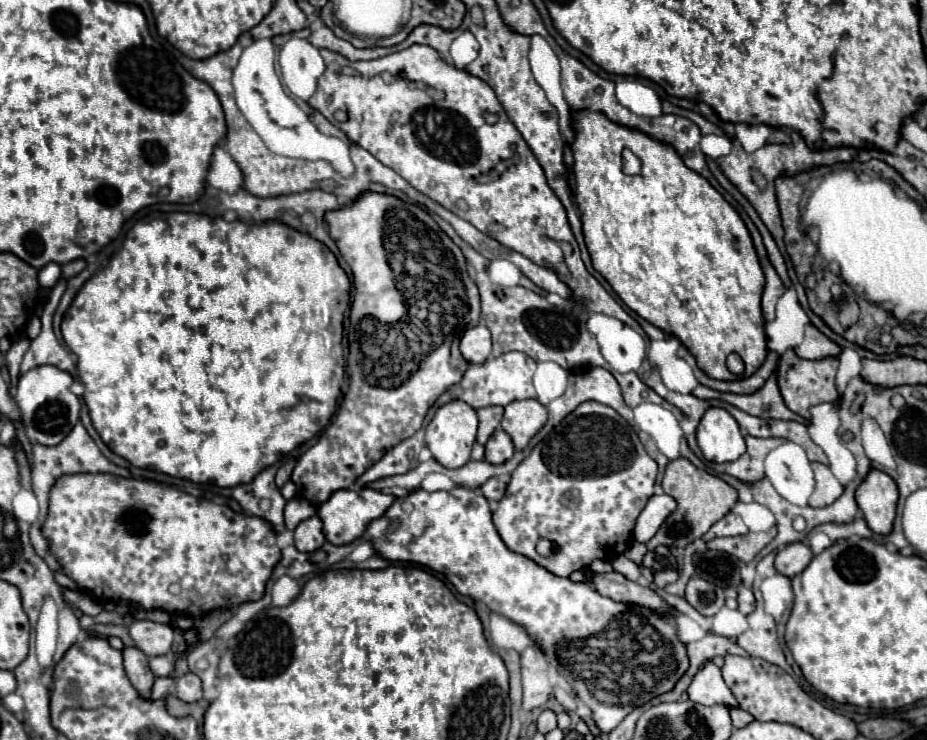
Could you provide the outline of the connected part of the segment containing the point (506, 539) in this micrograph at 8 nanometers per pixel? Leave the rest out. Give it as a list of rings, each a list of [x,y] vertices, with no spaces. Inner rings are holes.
[[[597,401],[581,403],[569,413],[513,471],[505,497],[493,511],[493,523],[503,543],[545,567],[553,575],[569,577],[573,571],[591,565],[595,559],[613,561],[631,545],[631,535],[639,513],[653,495],[657,463],[643,449],[633,427],[611,407]],[[539,539],[549,539],[557,545],[551,557],[541,557],[535,547]]]

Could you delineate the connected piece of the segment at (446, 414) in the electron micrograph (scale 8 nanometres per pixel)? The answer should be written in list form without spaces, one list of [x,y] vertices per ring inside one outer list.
[[[453,399],[453,401],[441,405],[437,409],[437,413],[433,415],[433,419],[429,421],[429,425],[425,429],[425,443],[427,443],[429,451],[433,453],[433,457],[443,467],[457,469],[469,461],[471,447],[475,443],[475,433],[477,433],[477,411],[473,407],[469,407],[465,401]]]

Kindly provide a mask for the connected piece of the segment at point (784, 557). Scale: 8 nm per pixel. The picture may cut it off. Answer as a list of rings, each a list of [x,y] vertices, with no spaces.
[[[803,541],[789,543],[781,551],[777,551],[775,569],[785,577],[793,577],[793,575],[801,573],[809,565],[811,559],[813,559],[813,551],[809,545],[805,545]]]

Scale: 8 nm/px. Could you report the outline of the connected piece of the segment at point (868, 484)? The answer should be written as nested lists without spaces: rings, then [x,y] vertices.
[[[871,469],[855,491],[855,501],[865,515],[869,529],[879,535],[891,533],[897,499],[895,481],[879,469]]]

